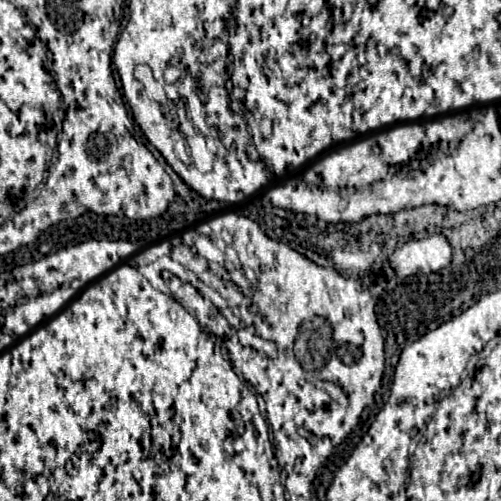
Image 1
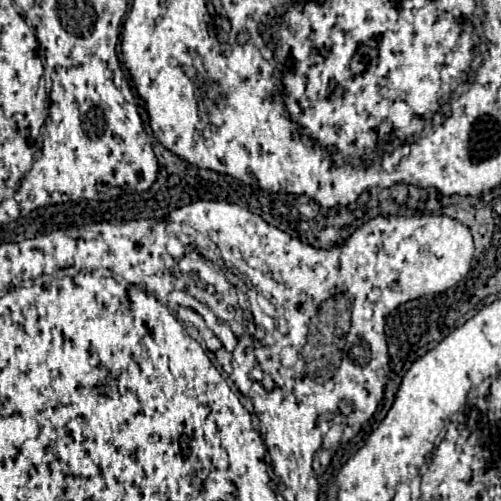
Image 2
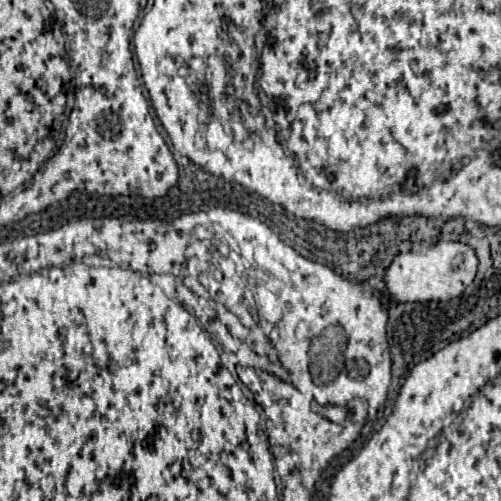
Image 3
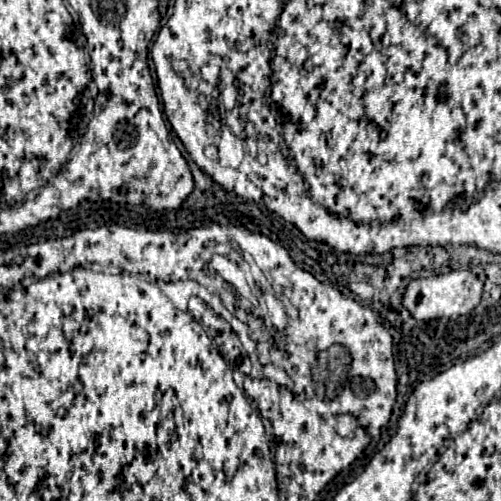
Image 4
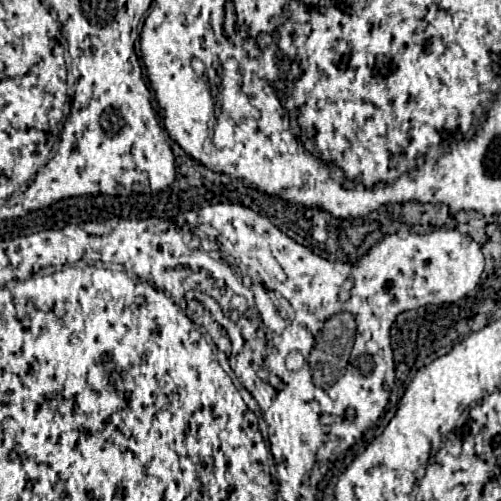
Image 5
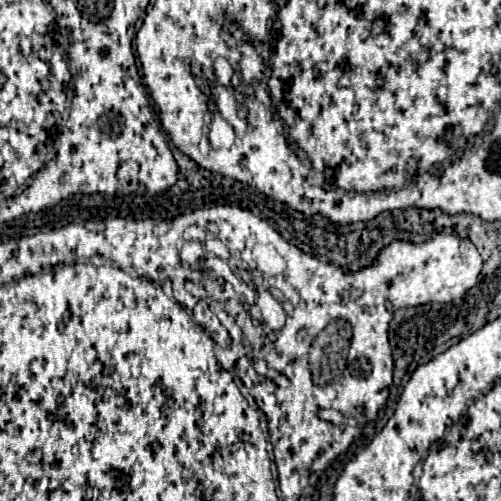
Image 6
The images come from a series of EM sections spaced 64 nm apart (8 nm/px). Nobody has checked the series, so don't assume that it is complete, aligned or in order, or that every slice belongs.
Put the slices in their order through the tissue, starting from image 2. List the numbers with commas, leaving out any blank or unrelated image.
2, 5, 6, 3, 4, 1

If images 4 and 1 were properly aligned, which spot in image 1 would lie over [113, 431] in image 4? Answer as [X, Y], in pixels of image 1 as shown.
[107, 422]

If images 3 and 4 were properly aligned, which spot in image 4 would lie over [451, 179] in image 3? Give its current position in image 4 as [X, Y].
[465, 201]

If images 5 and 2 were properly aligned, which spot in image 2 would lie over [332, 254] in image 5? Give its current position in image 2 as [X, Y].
[320, 248]

